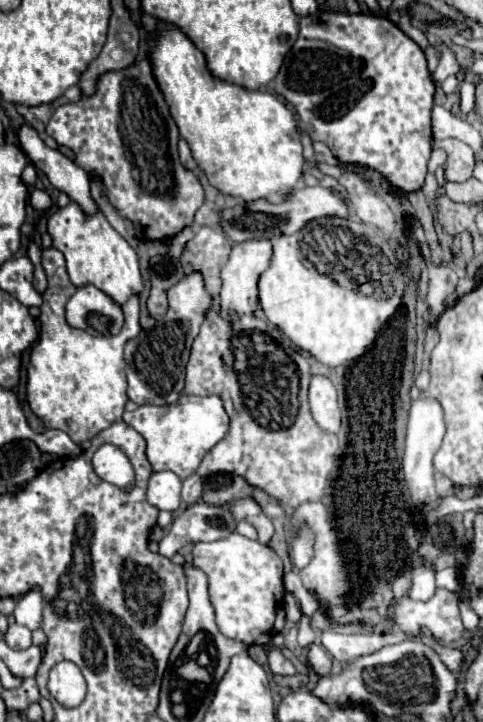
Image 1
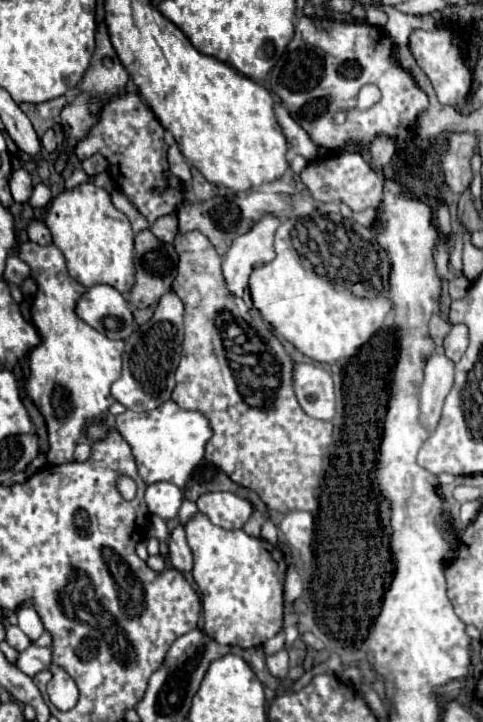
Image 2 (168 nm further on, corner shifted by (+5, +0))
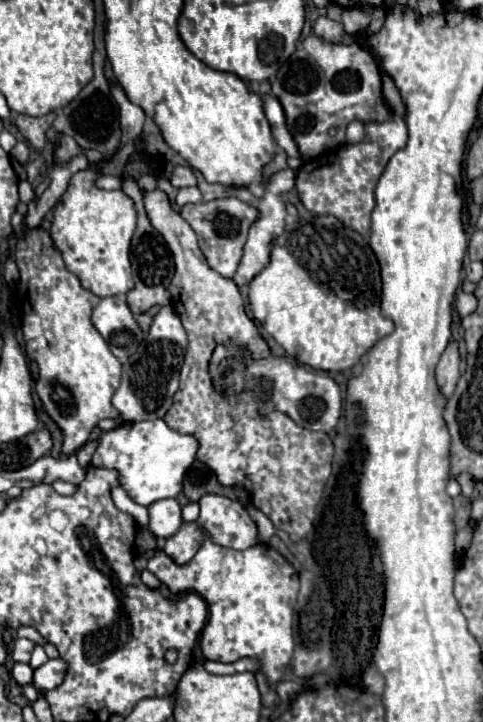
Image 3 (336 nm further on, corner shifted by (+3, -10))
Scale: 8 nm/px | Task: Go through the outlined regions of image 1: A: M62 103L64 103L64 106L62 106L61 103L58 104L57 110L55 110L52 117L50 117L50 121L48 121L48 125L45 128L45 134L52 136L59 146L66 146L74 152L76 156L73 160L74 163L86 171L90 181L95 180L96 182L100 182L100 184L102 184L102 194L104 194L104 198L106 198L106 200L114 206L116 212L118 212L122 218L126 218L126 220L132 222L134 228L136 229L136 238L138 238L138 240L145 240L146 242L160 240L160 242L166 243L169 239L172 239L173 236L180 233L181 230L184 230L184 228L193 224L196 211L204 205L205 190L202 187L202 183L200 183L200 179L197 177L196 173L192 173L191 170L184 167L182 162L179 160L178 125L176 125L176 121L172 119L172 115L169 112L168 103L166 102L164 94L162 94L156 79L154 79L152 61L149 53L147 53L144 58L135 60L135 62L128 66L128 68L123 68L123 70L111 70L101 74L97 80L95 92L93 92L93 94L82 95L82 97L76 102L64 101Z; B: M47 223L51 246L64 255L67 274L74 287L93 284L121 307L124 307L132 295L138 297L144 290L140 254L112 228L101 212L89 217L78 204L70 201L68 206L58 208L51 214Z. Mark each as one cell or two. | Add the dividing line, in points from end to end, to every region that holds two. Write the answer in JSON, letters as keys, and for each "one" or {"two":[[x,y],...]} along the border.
{"A":"one","B":"one"}

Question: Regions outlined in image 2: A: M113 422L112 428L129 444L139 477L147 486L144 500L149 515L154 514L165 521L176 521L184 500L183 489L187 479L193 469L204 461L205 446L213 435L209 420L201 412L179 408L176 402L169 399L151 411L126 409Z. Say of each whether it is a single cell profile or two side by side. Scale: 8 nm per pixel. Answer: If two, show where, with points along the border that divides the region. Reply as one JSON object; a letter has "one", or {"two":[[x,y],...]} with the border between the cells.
{"A":{"two":[[147,486],[157,481],[170,481],[182,489]]}}

